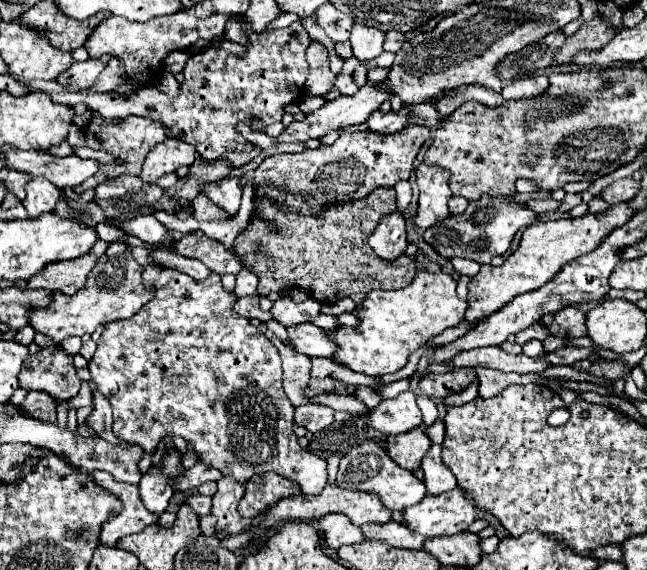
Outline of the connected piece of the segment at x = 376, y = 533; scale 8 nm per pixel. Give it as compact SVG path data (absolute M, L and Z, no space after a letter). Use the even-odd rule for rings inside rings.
M387 522L387 524L363 524L361 526L367 540L381 540L389 542L395 548L407 548L407 550L421 550L425 544L425 536L415 536L405 524L399 522Z

